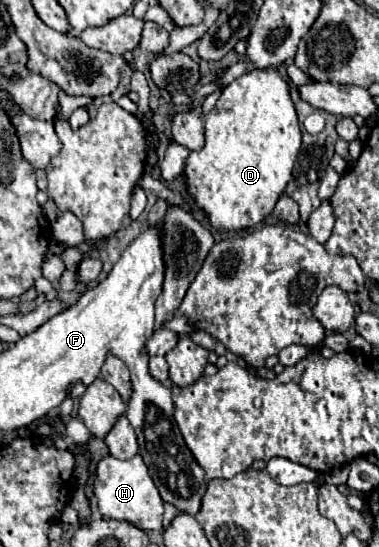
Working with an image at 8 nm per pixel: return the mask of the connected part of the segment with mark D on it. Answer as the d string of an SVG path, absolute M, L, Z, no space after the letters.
M279 69L249 71L223 89L217 105L205 115L205 147L189 153L185 167L189 193L195 197L197 205L207 211L215 229L247 229L261 223L273 211L277 199L283 195L293 175L293 165L301 149L301 137L303 133L291 99L289 81L281 75Z

